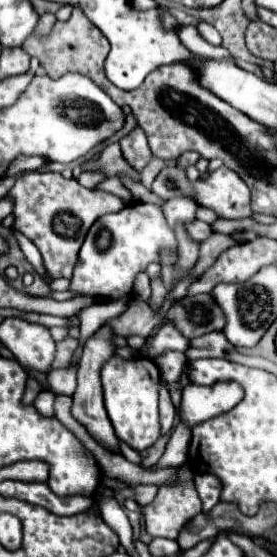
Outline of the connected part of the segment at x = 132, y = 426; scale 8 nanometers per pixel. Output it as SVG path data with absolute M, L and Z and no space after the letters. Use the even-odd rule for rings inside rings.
M113 356L101 370L103 394L105 394L105 408L109 420L115 428L115 434L125 440L133 450L147 450L153 446L161 436L161 422L159 422L159 386L161 374L153 360L145 356L137 358L121 358Z

